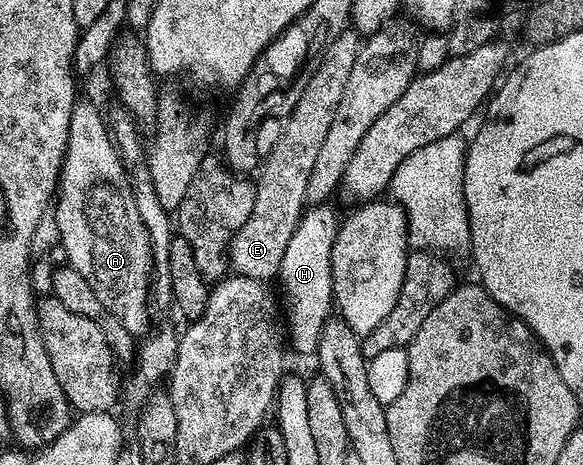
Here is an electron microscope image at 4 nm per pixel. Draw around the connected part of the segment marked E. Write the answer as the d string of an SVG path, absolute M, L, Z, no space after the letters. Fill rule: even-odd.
M345 30L328 41L328 47L287 113L284 133L277 138L272 153L263 157L254 180L254 208L242 230L232 236L232 243L228 245L228 263L235 275L265 282L279 277L282 254L286 254L286 246L290 246L290 238L306 211L304 198L310 170L314 170L318 149L330 130L330 122L334 122L334 110L338 110L338 102L342 102L342 90L346 90L346 78L350 78L350 70L354 70L354 58L360 52L361 43L361 37L352 30Z

